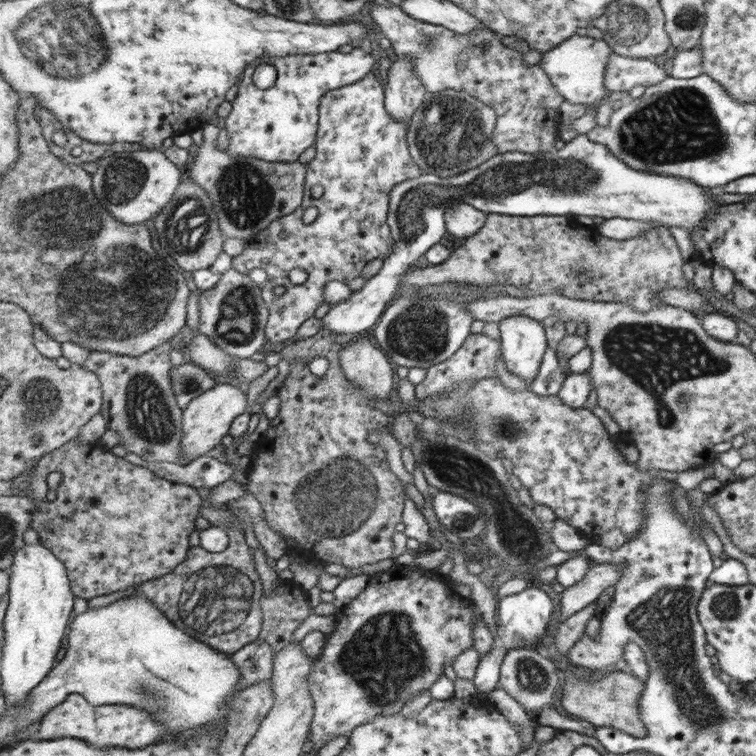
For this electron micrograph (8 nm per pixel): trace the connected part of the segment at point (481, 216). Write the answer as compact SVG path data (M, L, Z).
M458 202L447 208L443 214L445 230L455 238L467 238L473 236L481 227L487 214L481 213L470 204Z

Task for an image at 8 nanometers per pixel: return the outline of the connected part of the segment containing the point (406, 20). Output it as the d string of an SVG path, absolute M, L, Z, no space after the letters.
M374 1L369 3L371 20L380 28L380 36L391 42L397 58L407 57L415 69L415 76L419 77L425 92L441 92L452 89L462 91L489 106L496 115L496 122L491 132L491 142L498 154L507 152L521 152L524 154L545 154L553 150L554 142L558 140L560 125L559 106L564 102L564 97L553 86L548 74L538 63L523 65L521 53L501 45L499 36L486 27L477 28L469 34L453 32L452 29L443 28L420 20L415 20L397 5L380 6Z

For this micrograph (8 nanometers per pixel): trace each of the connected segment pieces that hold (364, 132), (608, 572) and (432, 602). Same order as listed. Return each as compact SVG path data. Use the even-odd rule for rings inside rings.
M371 71L361 81L328 91L324 95L324 97L320 100L319 128L317 131L317 142L315 144L315 158L307 164L307 172L304 180L305 195L300 203L300 207L297 208L296 211L289 213L289 215L273 220L272 223L270 223L263 231L257 232L256 235L251 235L249 239L246 239L244 250L240 253L240 255L230 259L230 266L241 274L249 274L253 268L259 268L259 270L263 270L263 272L265 272L267 284L262 283L260 285L260 295L263 300L267 298L267 290L271 290L271 288L275 286L283 286L285 288L285 293L283 293L283 295L265 302L268 315L266 323L264 324L264 337L267 342L269 341L275 344L276 342L283 342L285 338L295 336L295 332L297 332L299 324L301 324L301 322L305 322L307 318L311 318L315 309L318 306L321 306L321 300L323 300L323 287L327 284L327 282L330 280L336 280L337 282L346 283L348 280L355 278L355 276L359 276L361 270L357 270L357 268L363 268L363 266L365 266L365 264L367 264L370 260L373 260L373 258L384 259L390 253L393 239L387 222L387 203L389 192L391 192L392 188L395 187L396 184L403 183L404 180L418 177L421 174L421 168L412 159L409 150L407 142L407 127L405 124L401 124L401 122L395 122L395 120L392 120L387 110L384 109L384 89L381 88L381 84L377 82ZM317 184L323 188L323 193L319 196L319 198L314 198L309 194L309 190L312 186L317 186ZM308 207L316 208L319 214L317 214L317 218L315 218L311 224L303 224L302 215L304 210ZM293 268L302 268L303 272L307 274L307 278L302 284L292 284L289 281L287 272L289 272L289 270L293 270Z
M592 564L583 579L564 588L559 594L561 596L559 622L569 619L569 616L583 610L588 604L595 603L604 589L613 587L617 583L624 569L625 565L620 567L613 564Z
M390 568L384 573L373 574L369 576L365 589L352 602L350 601L337 612L335 617L336 626L325 639L320 657L312 659L313 676L308 676L309 693L313 692L313 700L317 700L317 716L313 716L313 732L309 732L311 752L313 750L318 752L319 748L335 738L335 736L348 737L354 728L367 723L369 719L376 718L377 715L390 715L399 712L407 700L421 694L421 690L427 690L431 686L431 682L435 682L435 678L439 678L443 674L443 664L445 662L453 660L465 648L473 644L474 633L469 630L471 612L467 610L467 606L459 606L451 598L451 592L447 592L447 598L445 598L445 586L447 584L443 584L443 580L437 580L437 578L421 576L419 574L421 571L421 569L411 572L411 570L391 570Z

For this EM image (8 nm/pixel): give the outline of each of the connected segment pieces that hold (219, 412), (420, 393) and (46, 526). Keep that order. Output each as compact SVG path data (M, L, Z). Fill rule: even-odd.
M216 383L199 396L192 398L184 410L184 435L182 438L184 464L198 456L209 454L214 446L220 445L221 438L231 430L236 416L245 413L243 411L245 406L247 406L245 393L226 383Z
M476 333L468 335L463 346L456 352L453 352L449 359L443 360L441 363L425 369L425 377L421 382L414 385L414 395L416 400L422 400L426 396L436 396L436 394L444 394L450 392L453 386L458 382L466 382L466 380L479 380L480 378L494 378L495 363L501 356L499 341L495 338Z
M79 437L45 455L31 470L22 494L33 499L36 509L32 514L32 528L38 533L40 542L64 562L73 593L87 601L161 579L180 567L186 560L187 538L196 524L193 520L199 508L199 496L191 485L157 476L147 466L137 466L124 457L115 456L99 440L83 442ZM51 472L60 472L62 481L56 489L56 499L47 500L47 476Z

